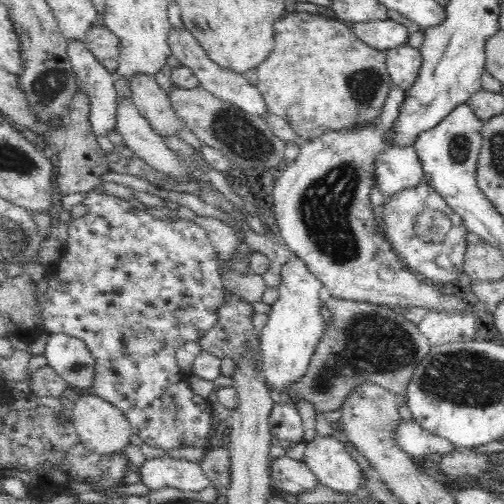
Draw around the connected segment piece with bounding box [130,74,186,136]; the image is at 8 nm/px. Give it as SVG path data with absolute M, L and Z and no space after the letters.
M136 74L130 80L130 92L136 108L140 114L152 124L156 134L176 134L176 130L182 130L184 120L176 118L176 112L172 108L168 92L158 84L156 76L152 74Z

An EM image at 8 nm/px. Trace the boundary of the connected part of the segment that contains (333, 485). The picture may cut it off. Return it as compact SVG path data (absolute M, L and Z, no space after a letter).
M318 436L306 448L304 462L316 474L320 486L354 496L364 478L360 464L348 448L330 436Z

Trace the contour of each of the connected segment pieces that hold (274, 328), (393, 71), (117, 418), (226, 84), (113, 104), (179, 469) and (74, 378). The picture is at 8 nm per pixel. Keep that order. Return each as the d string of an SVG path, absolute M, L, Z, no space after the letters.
M298 256L282 266L280 278L282 284L278 288L278 300L272 304L272 310L268 312L268 324L264 326L260 336L260 352L264 358L268 386L288 394L290 386L298 382L304 374L308 374L310 360L326 330L322 306L326 306L328 292L320 278L316 278L316 274L312 274L304 260Z
M400 46L386 52L386 66L392 76L392 84L402 90L408 90L422 68L422 52L412 46Z
M86 394L76 402L74 416L70 422L80 438L80 444L92 454L124 454L130 446L130 438L134 436L132 426L124 418L124 414L102 398L96 398L94 394Z
M170 28L168 32L168 46L170 46L170 52L174 58L178 58L178 62L182 66L188 66L194 70L194 74L198 76L200 80L200 86L206 88L208 92L212 92L214 96L222 98L224 102L230 102L234 106L238 106L240 110L244 110L244 114L252 114L252 116L260 116L264 120L266 112L268 112L268 106L266 106L266 100L262 98L262 94L258 92L256 86L250 86L246 82L246 78L242 74L236 74L236 72L230 72L228 68L222 68L218 66L214 60L210 60L208 52L196 42L196 38L186 30L186 28Z
M70 40L68 42L68 56L70 56L70 62L72 62L72 70L76 72L78 88L90 100L90 122L92 122L92 128L94 128L96 134L108 136L110 130L116 130L116 112L118 112L118 94L114 90L116 76L110 74L110 70L104 68L98 62L98 58L80 40Z
M168 454L144 460L138 468L138 476L150 492L164 488L176 488L182 492L202 492L212 484L200 462L178 460Z
M48 334L44 356L50 368L70 388L90 388L94 382L94 356L84 342L66 334Z

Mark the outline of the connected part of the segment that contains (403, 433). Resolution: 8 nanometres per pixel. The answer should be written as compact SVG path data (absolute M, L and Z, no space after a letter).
M400 420L394 430L394 444L416 460L422 460L426 454L452 454L454 446L436 438L428 430L422 430L416 420Z

